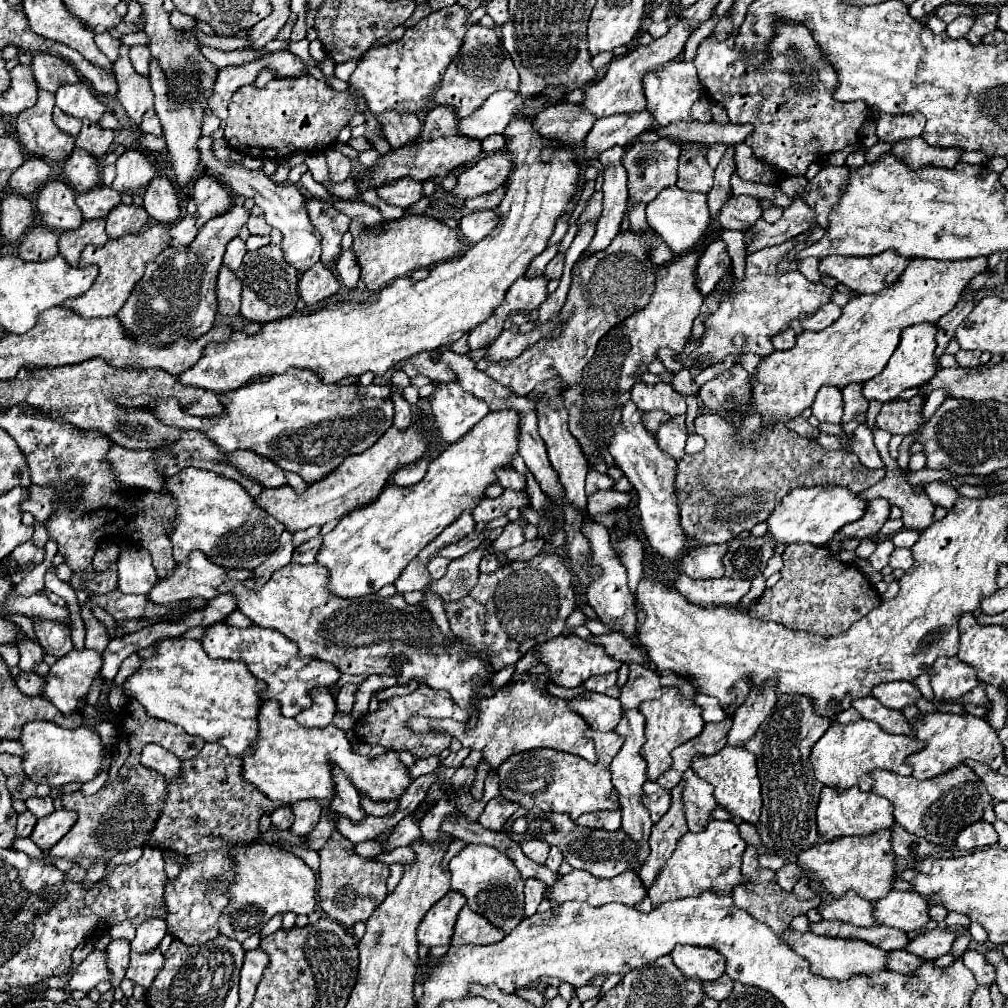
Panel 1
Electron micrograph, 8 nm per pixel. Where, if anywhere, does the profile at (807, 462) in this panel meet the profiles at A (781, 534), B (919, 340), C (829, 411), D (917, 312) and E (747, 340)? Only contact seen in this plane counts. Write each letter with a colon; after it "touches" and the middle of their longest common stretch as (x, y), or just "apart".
A: touches (811, 486)
B: apart
C: apart
D: touches (733, 432)
E: apart

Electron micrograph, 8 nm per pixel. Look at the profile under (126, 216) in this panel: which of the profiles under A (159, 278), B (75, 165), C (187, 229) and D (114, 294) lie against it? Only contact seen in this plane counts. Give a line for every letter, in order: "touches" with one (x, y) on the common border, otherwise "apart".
A: apart
B: apart
C: apart
D: touches (127, 234)

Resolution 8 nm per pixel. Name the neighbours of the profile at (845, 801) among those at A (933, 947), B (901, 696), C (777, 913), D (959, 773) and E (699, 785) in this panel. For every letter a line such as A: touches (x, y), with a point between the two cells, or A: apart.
A: apart
B: apart
C: apart
D: touches (888, 800)
E: apart

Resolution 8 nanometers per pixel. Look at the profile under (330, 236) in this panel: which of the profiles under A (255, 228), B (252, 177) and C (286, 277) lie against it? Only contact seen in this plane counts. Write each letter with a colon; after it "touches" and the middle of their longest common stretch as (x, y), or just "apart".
A: apart
B: touches (314, 228)
C: apart

